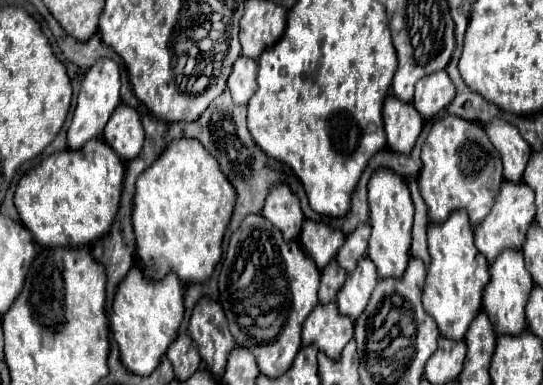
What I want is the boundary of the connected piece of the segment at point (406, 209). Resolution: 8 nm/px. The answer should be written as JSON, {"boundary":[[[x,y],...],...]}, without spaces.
{"boundary":[[[378,168],[368,184],[368,204],[372,228],[368,240],[368,256],[376,264],[380,278],[400,278],[410,258],[410,230],[414,216],[414,204],[406,180],[390,168]]]}

